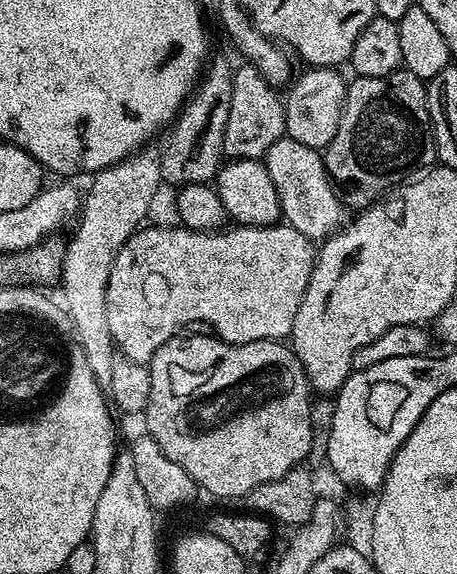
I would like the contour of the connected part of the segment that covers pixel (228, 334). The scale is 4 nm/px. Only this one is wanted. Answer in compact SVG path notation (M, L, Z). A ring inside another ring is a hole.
M280 221L271 227L244 227L242 225L231 225L226 229L214 229L206 231L191 230L182 225L175 227L147 227L135 232L125 241L123 248L115 255L115 260L111 266L107 288L105 289L105 305L107 306L107 317L109 319L109 333L111 340L115 343L118 354L125 359L132 359L144 365L150 364L155 351L165 341L174 339L176 335L184 330L186 323L208 323L210 330L218 338L224 339L226 343L252 343L262 339L273 339L283 341L288 338L293 317L297 317L297 309L305 297L305 289L309 285L311 271L315 267L315 257L317 247L306 235L299 233L297 229L288 226Z

